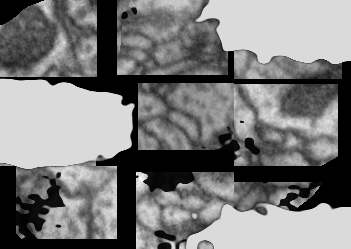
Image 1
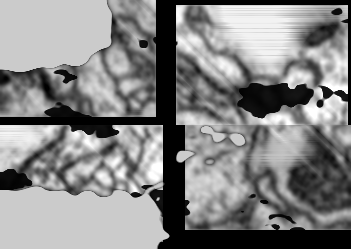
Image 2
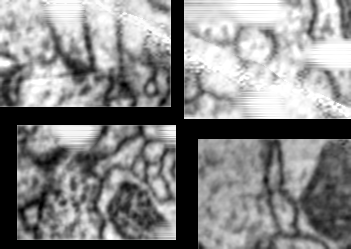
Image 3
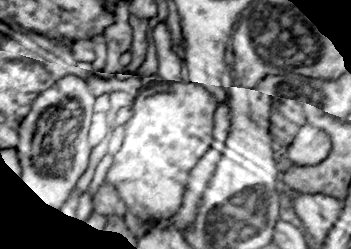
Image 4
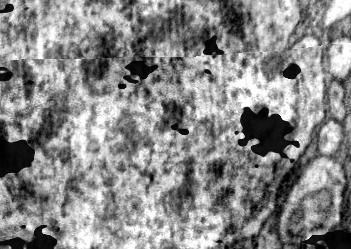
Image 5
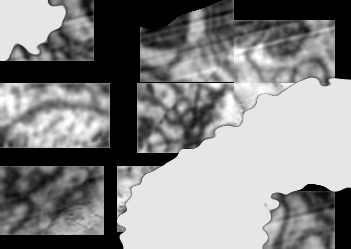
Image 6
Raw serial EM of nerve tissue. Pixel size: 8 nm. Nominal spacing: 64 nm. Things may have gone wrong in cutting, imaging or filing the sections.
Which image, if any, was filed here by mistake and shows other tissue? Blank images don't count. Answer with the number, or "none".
5

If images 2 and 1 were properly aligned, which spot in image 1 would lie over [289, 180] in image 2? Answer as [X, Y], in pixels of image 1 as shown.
[273, 110]

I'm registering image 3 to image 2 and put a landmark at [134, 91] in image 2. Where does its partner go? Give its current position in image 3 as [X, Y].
[152, 78]

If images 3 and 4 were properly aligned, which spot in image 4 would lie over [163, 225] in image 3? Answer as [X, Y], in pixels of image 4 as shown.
[71, 156]

